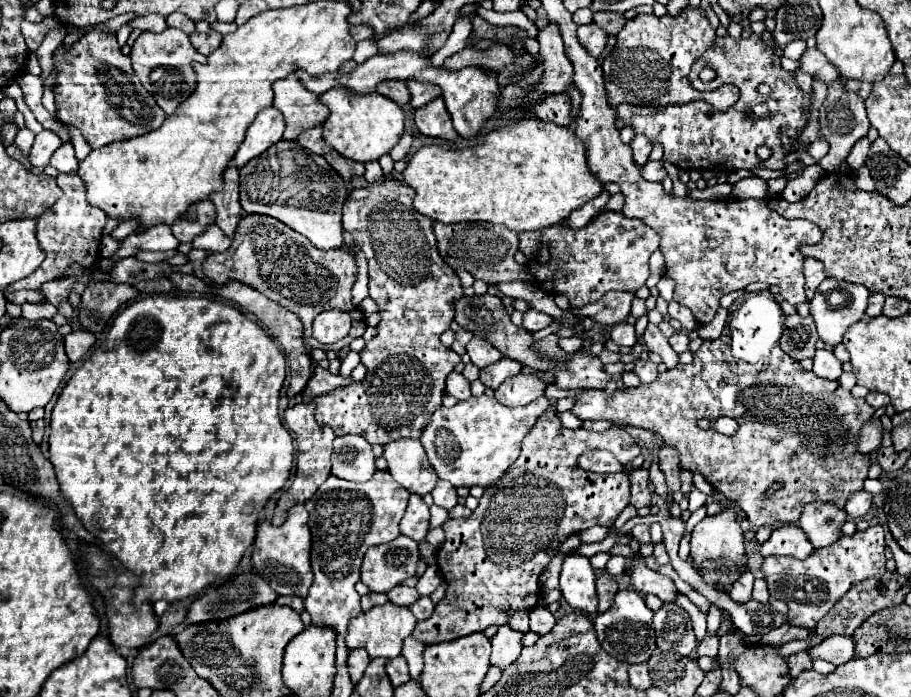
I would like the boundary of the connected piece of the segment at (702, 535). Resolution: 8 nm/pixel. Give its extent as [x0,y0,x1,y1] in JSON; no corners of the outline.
[691,508,745,566]

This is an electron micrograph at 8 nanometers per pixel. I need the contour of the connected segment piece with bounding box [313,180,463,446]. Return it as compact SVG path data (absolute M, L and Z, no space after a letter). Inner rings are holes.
M383 180L383 184L369 184L365 190L355 190L345 206L343 206L343 228L347 232L353 234L353 240L359 244L359 248L365 252L367 260L369 260L369 296L377 302L377 306L381 308L381 322L377 326L379 334L367 342L367 346L359 352L361 354L361 362L367 366L367 376L361 380L361 382L353 382L353 386L347 386L347 388L341 388L341 390L333 390L333 394L325 394L321 398L315 398L313 402L317 402L317 408L315 408L315 420L319 426L329 426L337 436L345 436L345 434L359 434L363 436L369 444L379 444L379 446L385 446L393 440L399 440L399 438L419 438L421 432L425 430L425 426L431 422L431 416L435 410L441 408L441 400L443 400L443 394L445 394L445 378L453 372L453 368L461 362L461 356L455 354L451 348L445 348L439 340L439 336L449 328L449 324L453 322L453 302L457 298L463 296L463 286L455 274L455 270L439 256L437 252L437 240L435 240L435 234L433 234L433 222L429 218L425 218L423 214L417 214L417 210L413 210L413 196L415 196L415 190L411 186L407 186L405 182L401 184L395 184L391 180Z

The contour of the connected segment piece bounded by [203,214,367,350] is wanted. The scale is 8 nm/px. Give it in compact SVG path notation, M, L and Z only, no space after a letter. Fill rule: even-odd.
M255 214L243 216L231 246L221 254L209 254L207 260L203 262L203 274L209 280L213 280L217 286L223 286L233 280L249 284L251 288L259 290L267 298L295 312L303 320L305 344L307 346L311 344L311 348L341 350L349 346L353 338L363 336L367 328L363 312L355 308L351 302L351 288L357 280L355 256L343 248L329 250L329 252L319 250L311 242L307 242L305 236L297 234L283 222L277 222L275 218L265 218L265 216L255 216ZM327 308L339 308L353 316L353 328L347 334L347 338L329 346L319 344L317 340L311 340L313 318Z

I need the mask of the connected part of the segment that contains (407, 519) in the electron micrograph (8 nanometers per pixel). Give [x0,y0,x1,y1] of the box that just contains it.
[401,496,429,542]

